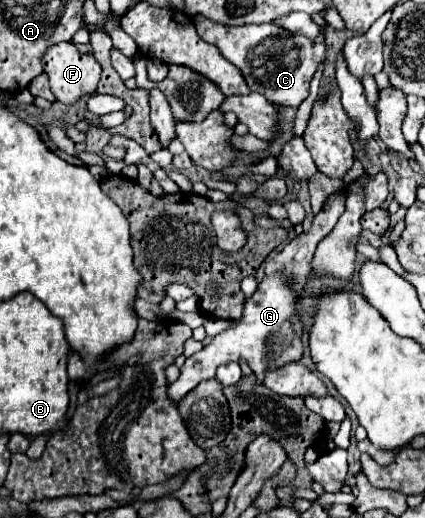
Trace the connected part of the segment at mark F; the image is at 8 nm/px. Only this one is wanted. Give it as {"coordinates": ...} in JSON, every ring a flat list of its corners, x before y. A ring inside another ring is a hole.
{"coordinates":[[73,43,53,45,43,57,43,69,51,81,51,91,55,99,65,105,75,105,83,95,95,93,99,77,101,77,101,65,95,61,95,57,79,53]]}

